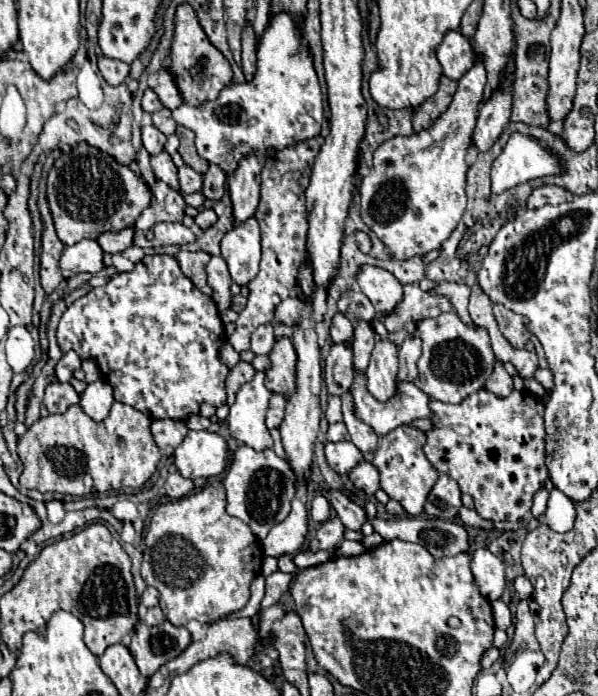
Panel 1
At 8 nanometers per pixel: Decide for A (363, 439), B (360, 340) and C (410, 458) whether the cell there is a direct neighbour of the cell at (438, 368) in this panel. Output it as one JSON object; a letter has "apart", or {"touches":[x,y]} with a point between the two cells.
{"A":"apart","B":"apart","C":"apart"}

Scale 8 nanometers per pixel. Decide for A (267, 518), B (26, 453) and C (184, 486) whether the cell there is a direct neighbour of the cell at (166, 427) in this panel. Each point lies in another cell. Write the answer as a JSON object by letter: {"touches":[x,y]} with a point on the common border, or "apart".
{"A":"apart","B":{"touches":[153,439]},"C":"apart"}

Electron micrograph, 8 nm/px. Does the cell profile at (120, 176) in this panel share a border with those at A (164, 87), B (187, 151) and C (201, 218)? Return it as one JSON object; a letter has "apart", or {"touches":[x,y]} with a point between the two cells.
{"A":"apart","B":"apart","C":"apart"}

